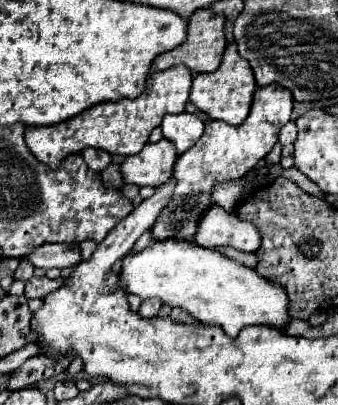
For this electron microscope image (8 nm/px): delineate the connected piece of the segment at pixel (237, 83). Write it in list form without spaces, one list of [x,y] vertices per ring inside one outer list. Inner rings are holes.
[[[229,44],[225,54],[223,54],[223,62],[219,66],[219,70],[209,72],[209,74],[197,74],[193,78],[193,88],[191,88],[191,96],[189,100],[201,110],[205,112],[211,120],[223,120],[227,124],[239,126],[243,124],[245,116],[251,110],[251,102],[253,102],[253,94],[257,90],[257,82],[253,76],[251,66],[247,64],[247,60],[243,60],[237,52],[237,44]]]

